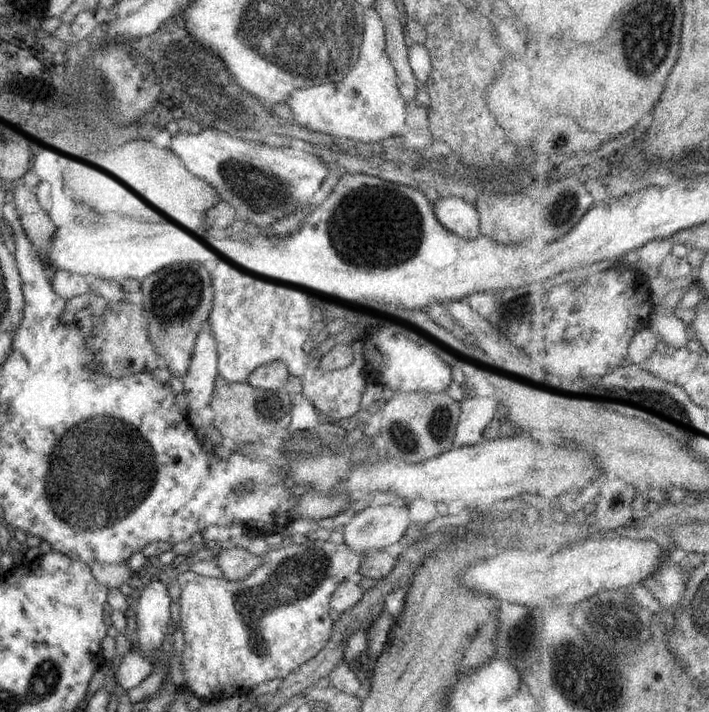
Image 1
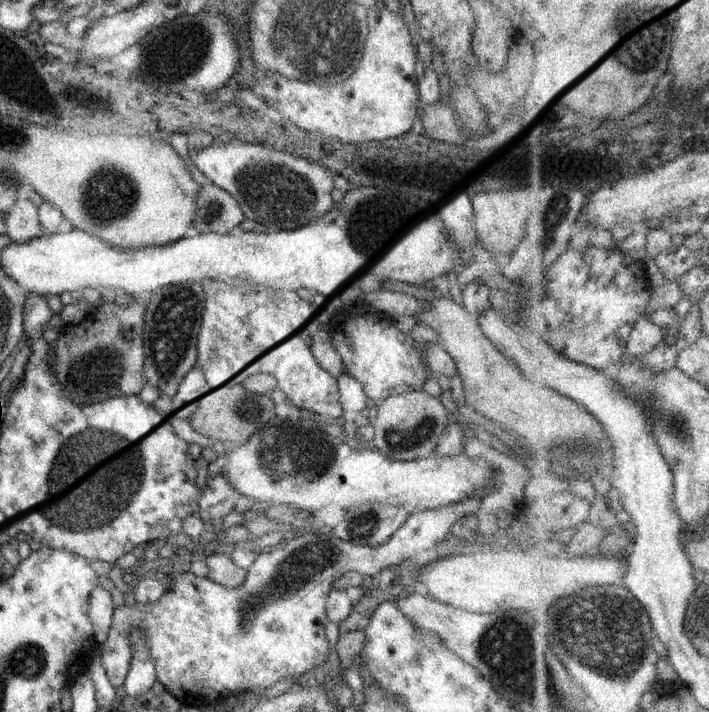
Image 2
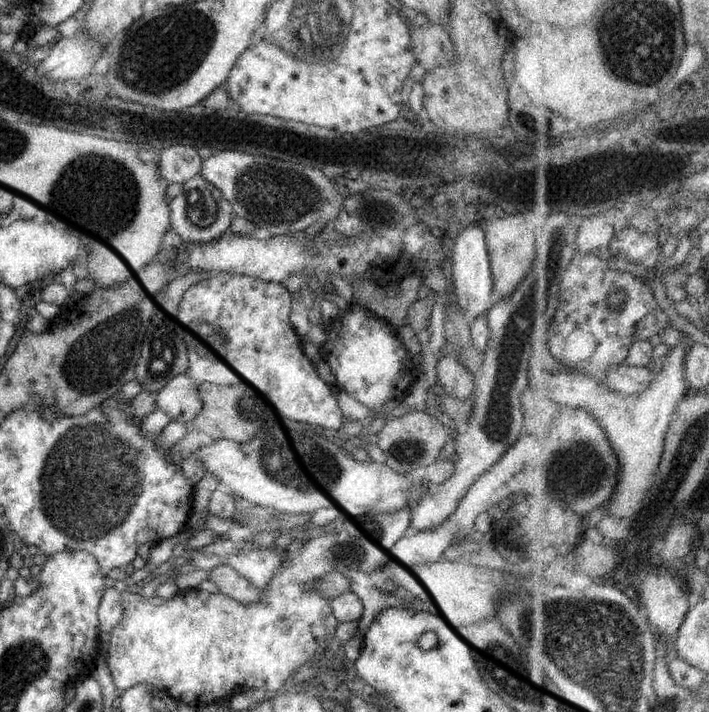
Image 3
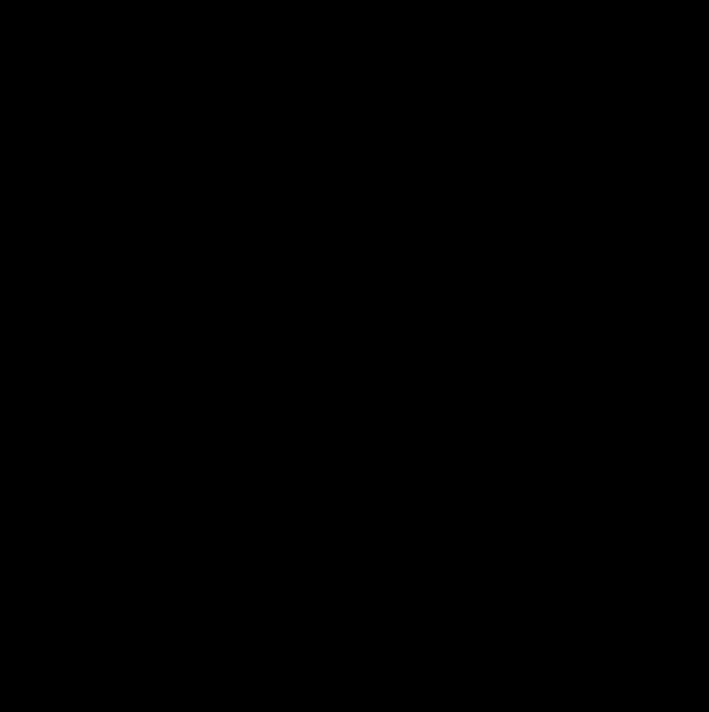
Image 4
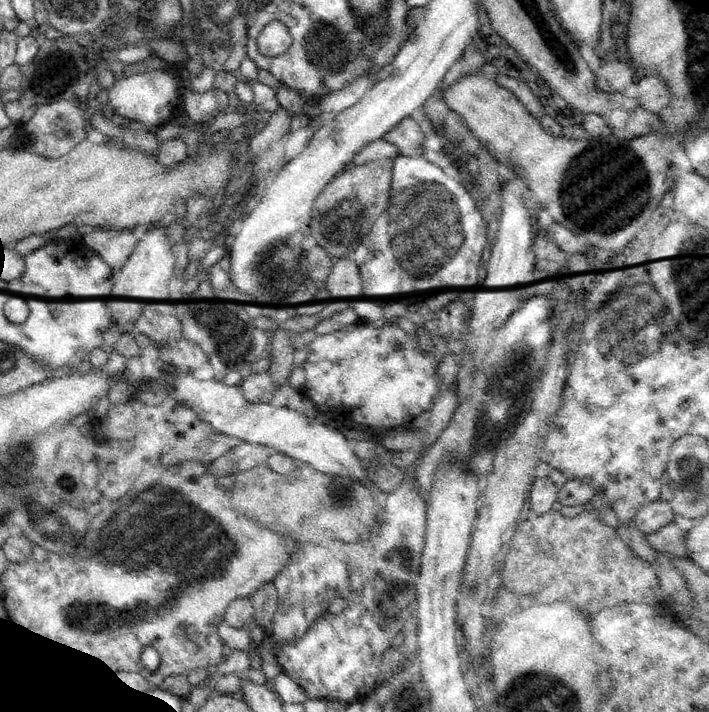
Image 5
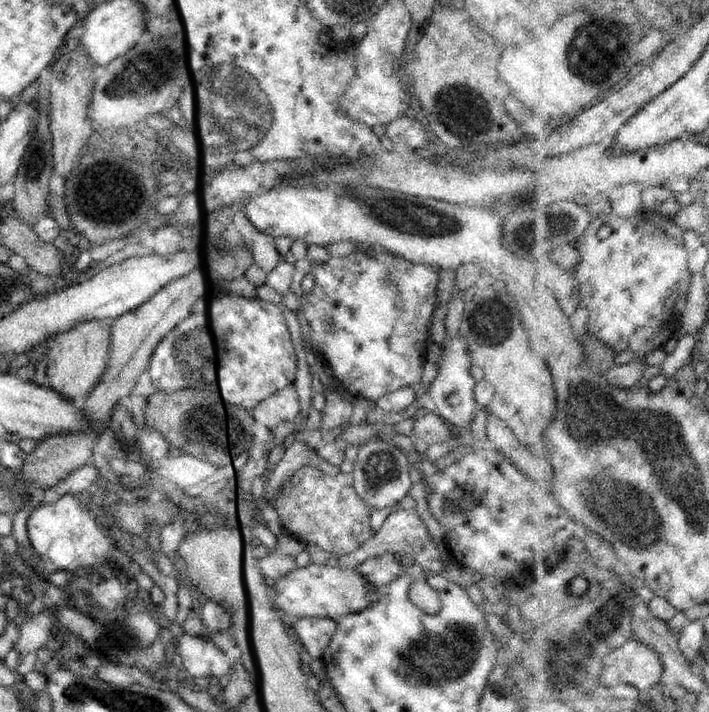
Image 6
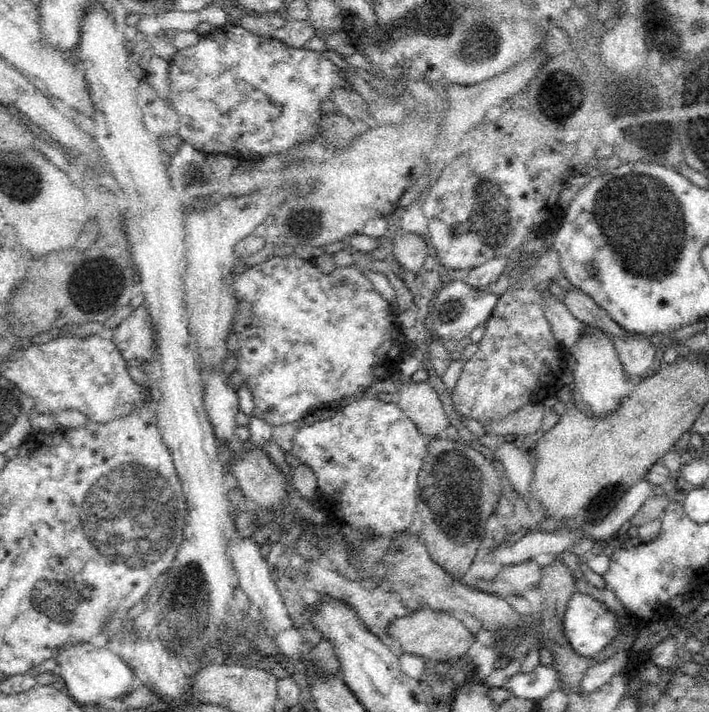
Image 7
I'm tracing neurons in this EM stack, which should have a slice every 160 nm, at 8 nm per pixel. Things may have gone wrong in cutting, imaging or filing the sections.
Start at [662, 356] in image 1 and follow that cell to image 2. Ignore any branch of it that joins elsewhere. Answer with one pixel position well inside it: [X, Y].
[705, 361]

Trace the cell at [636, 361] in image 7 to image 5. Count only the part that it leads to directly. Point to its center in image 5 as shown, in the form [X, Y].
[115, 246]

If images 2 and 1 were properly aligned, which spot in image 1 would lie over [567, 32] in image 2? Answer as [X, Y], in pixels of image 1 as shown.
[559, 27]

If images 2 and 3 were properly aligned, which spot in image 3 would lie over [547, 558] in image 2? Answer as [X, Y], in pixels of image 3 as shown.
[545, 567]

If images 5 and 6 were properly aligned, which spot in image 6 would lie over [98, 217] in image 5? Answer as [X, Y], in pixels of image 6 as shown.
[300, 652]

